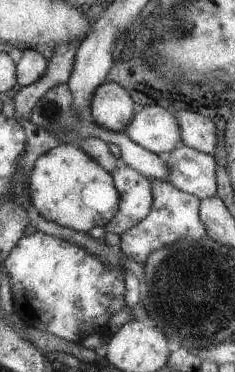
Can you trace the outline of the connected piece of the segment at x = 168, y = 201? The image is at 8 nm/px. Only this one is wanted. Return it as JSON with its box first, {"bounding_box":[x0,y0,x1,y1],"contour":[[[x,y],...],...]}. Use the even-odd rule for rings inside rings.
{"bounding_box":[119,179,208,266],"contour":[[[160,179],[153,182],[153,211],[140,223],[119,236],[120,250],[135,262],[144,266],[154,251],[170,247],[179,240],[199,241],[208,236],[207,228],[201,219],[201,198],[176,188],[172,183]]]}

